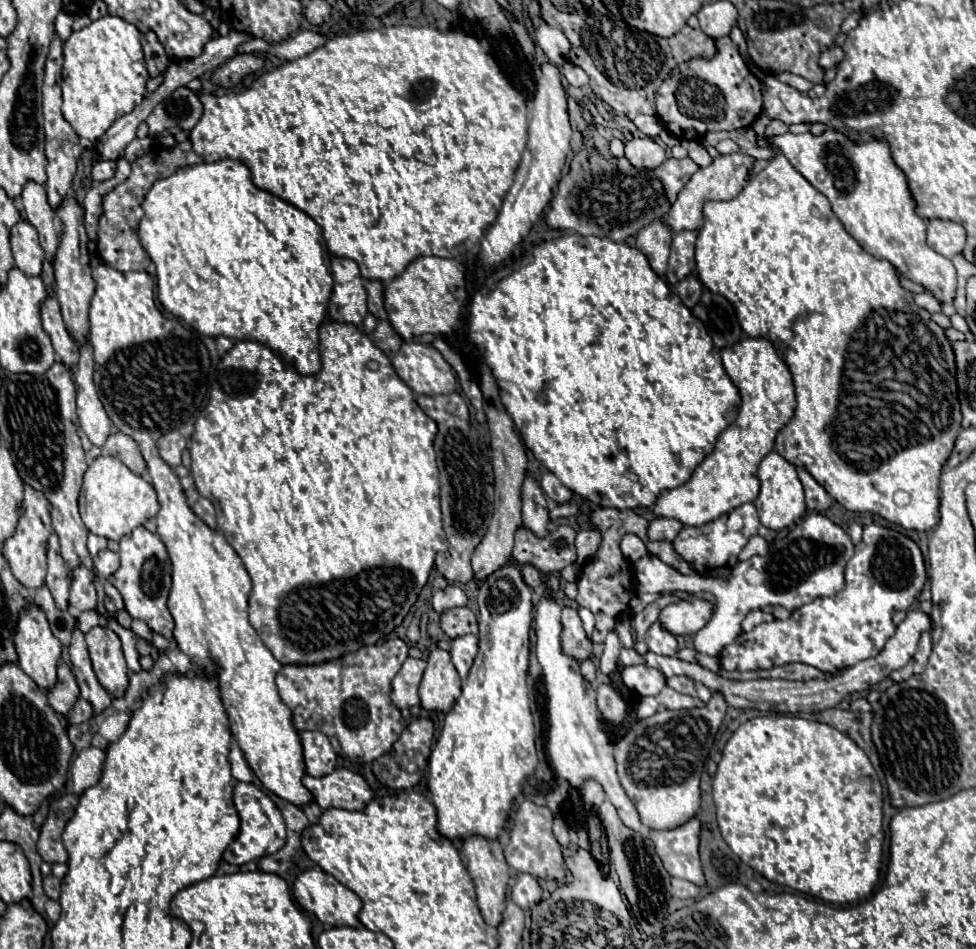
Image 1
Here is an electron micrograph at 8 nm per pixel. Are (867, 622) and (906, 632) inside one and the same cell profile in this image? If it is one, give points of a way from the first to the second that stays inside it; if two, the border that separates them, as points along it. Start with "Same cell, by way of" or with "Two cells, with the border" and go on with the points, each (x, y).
Two cells, with the border (861, 662), (867, 660), (867, 658), (878, 656), (879, 652), (883, 651), (887, 640), (890, 640), (891, 636), (895, 633), (896, 625)

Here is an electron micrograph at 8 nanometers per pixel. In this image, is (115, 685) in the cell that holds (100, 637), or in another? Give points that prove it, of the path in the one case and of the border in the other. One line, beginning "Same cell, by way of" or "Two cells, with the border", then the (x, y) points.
Same cell, by way of (112, 646), (120, 679)

